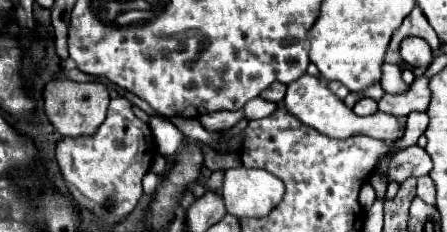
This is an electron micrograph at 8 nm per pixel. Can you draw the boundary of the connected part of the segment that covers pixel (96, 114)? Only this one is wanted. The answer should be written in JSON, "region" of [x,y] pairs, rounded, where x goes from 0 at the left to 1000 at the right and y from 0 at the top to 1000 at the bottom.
{"region":[[[128,341],[105,358],[96,392],[96,427],[101,427],[101,487],[110,522],[141,591],[204,591],[235,522],[244,392],[226,358],[168,358],[154,341]]]}

